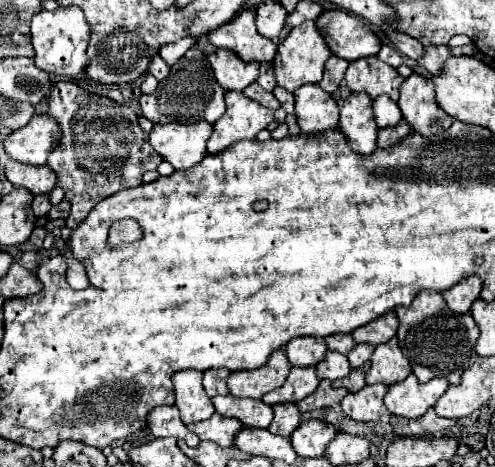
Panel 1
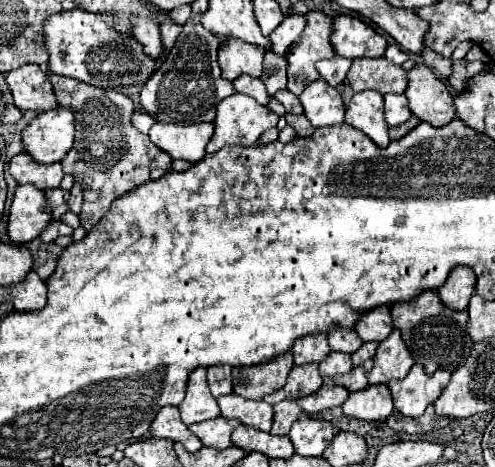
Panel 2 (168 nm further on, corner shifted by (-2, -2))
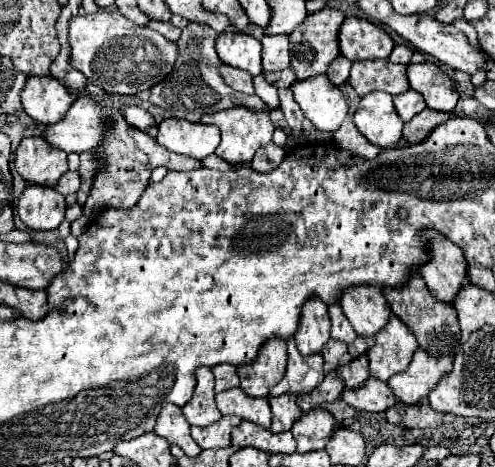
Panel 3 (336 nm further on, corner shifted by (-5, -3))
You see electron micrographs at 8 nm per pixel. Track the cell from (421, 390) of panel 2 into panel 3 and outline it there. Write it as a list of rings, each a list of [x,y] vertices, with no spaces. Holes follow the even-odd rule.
[[[417,349],[413,355],[413,361],[407,371],[393,375],[389,379],[389,387],[395,393],[395,397],[405,405],[417,405],[423,397],[433,391],[433,387],[449,375],[453,367],[453,357],[433,357],[423,349]]]

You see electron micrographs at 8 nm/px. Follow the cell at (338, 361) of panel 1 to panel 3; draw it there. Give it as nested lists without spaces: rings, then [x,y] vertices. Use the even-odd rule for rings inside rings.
[[[333,339],[323,347],[321,355],[323,355],[323,359],[325,359],[325,365],[323,365],[325,373],[335,371],[335,369],[347,365],[349,361],[353,361],[353,357],[351,357],[349,351],[347,351],[347,345],[345,345],[345,343],[339,343],[339,341],[333,341]]]

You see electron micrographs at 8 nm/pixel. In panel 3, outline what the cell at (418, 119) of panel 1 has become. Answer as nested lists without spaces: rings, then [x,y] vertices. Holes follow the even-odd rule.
[[[419,63],[407,67],[407,79],[411,89],[423,95],[425,103],[433,111],[451,113],[459,101],[453,79],[441,71],[435,63]]]

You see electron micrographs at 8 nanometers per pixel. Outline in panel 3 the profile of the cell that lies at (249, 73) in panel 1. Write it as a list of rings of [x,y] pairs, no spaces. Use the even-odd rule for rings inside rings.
[[[225,31],[217,37],[215,45],[219,59],[229,65],[243,71],[249,71],[251,75],[261,75],[261,43],[239,31]]]

